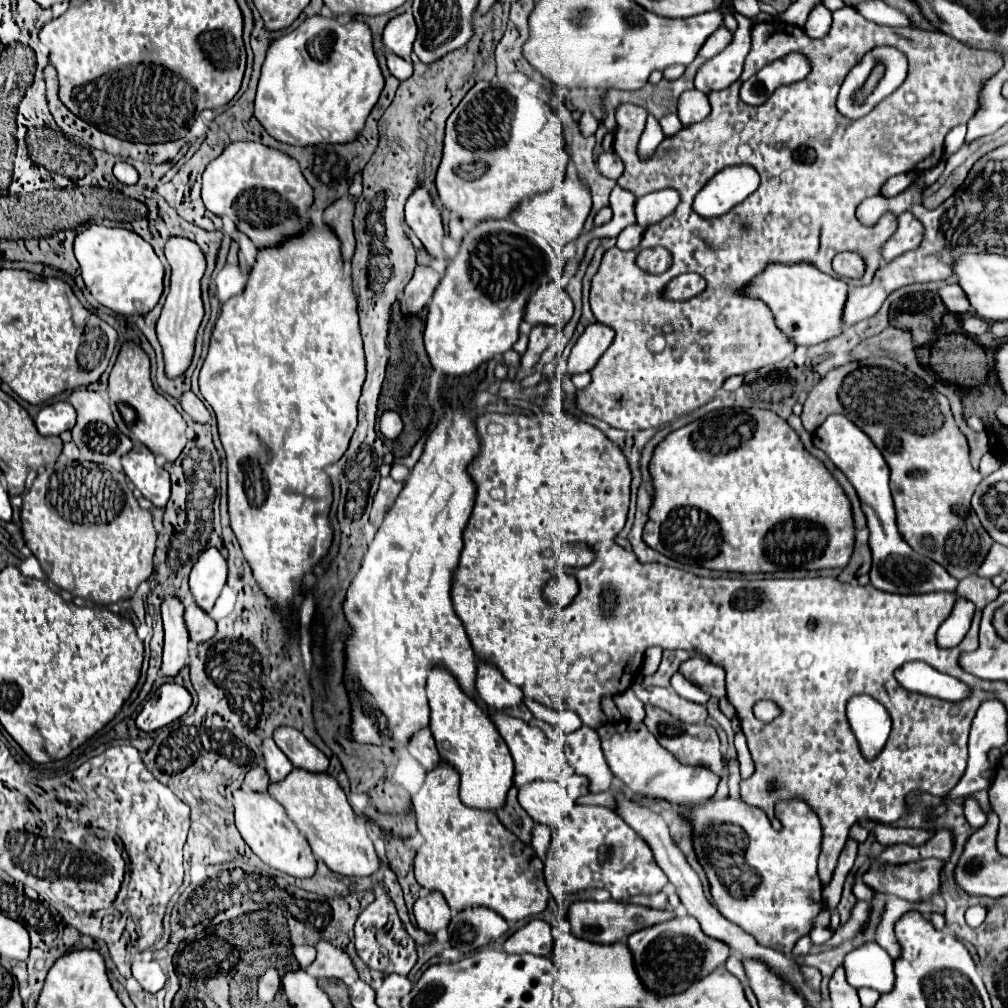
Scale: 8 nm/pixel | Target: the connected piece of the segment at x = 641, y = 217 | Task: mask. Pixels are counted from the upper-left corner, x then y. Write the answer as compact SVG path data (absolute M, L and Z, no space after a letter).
M670 188L654 192L654 194L646 194L646 196L638 198L638 202L636 202L636 218L638 218L636 222L642 228L648 228L654 222L660 222L672 214L679 203L680 196Z

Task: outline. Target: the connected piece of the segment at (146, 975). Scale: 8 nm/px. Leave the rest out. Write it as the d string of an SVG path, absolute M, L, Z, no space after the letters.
M134 962L132 976L140 982L146 992L158 992L166 982L166 976L156 962Z

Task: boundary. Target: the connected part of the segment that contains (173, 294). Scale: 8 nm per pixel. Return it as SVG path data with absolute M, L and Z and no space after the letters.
M170 236L166 240L164 256L172 268L172 276L170 276L170 294L168 294L166 304L162 308L162 314L156 322L156 336L158 336L158 342L160 342L162 352L164 352L166 376L174 380L180 374L184 374L192 362L196 332L198 332L200 322L204 318L200 280L202 280L204 270L206 270L206 258L196 242L182 238L182 236Z

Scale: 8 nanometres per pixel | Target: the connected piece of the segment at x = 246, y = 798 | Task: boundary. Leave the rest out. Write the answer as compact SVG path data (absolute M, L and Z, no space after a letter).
M240 788L232 792L232 800L234 800L236 828L240 830L244 842L264 864L296 878L308 878L316 872L316 858L310 850L308 840L296 830L284 808L268 792L252 792Z

